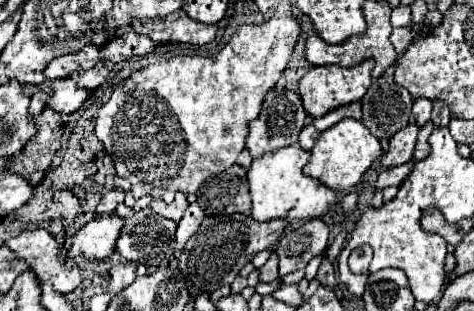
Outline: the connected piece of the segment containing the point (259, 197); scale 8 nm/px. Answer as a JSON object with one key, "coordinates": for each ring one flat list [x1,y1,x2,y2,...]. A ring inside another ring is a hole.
{"coordinates":[[288,145,278,149,276,153,266,153,266,157,252,159,248,169,248,185,252,197,252,217,256,221,270,221,276,217,284,217,290,223,322,217,336,203,336,193,332,189,324,189,320,181,302,173,302,167,308,163,310,153,300,145]]}

